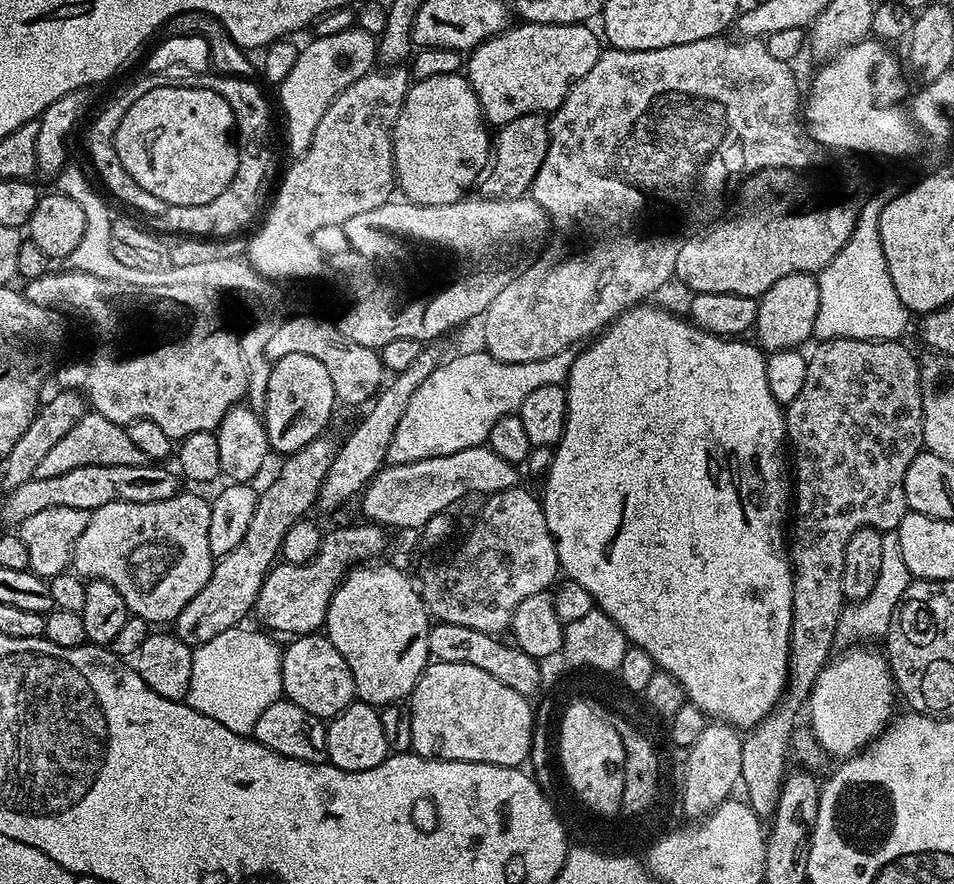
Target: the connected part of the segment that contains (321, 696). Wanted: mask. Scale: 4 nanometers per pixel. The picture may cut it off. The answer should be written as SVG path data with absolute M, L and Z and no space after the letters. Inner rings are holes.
M309 634L297 636L287 641L282 652L283 695L294 706L302 706L306 714L314 714L319 720L333 720L342 714L357 699L354 674L346 666L346 658L328 641L327 635Z

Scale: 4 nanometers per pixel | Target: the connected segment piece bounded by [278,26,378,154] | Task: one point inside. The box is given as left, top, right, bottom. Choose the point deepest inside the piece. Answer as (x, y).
(328, 64)

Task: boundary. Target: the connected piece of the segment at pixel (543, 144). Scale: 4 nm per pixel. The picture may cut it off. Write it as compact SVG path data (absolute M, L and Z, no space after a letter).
M547 115L523 116L514 118L514 122L503 125L494 136L494 151L490 156L490 167L479 181L483 195L489 200L505 202L519 201L520 197L532 187L542 162L546 162L546 150L550 146L550 120Z

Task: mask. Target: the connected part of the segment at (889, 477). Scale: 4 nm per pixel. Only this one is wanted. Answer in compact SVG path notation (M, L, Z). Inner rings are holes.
M834 338L833 340L821 340L819 343L815 345L817 348L810 352L808 356L808 365L806 366L806 382L802 386L802 391L798 393L798 398L794 398L794 402L790 402L786 405L786 440L790 445L790 456L794 461L794 520L796 516L796 529L791 529L790 532L790 563L792 565L792 621L790 622L790 642L788 643L788 678L787 678L787 686L784 688L783 694L781 694L778 702L775 704L774 710L770 712L762 720L762 722L758 723L752 729L747 731L747 734L743 737L742 742L742 764L741 764L741 783L744 788L746 788L746 802L751 806L754 810L757 817L761 819L761 821L768 822L774 817L775 811L777 809L777 803L779 802L779 794L780 787L782 787L782 782L786 775L786 758L788 759L788 755L791 749L791 741L792 735L796 731L796 720L798 718L798 714L803 708L807 705L807 701L809 697L812 695L812 688L816 684L817 676L821 673L825 664L828 663L830 657L833 655L832 652L832 643L837 643L838 637L836 634L836 627L840 625L840 614L844 611L846 607L846 601L844 599L844 591L842 590L842 574L844 573L844 551L846 550L846 546L850 542L850 538L855 532L860 528L874 528L877 532L883 534L886 532L890 532L895 530L898 525L902 522L902 518L907 514L908 511L908 503L906 502L906 490L904 489L904 483L906 482L906 470L910 467L910 462L914 462L914 458L921 452L924 448L924 397L926 395L925 389L920 389L920 384L922 385L922 364L918 359L916 361L916 356L911 352L910 349L904 345L904 342L900 340L855 340L854 338Z

